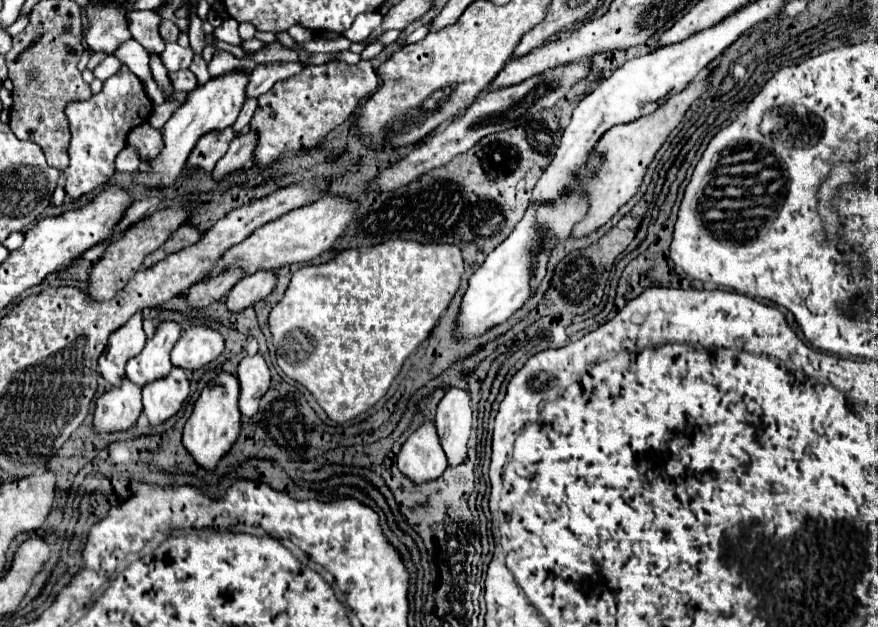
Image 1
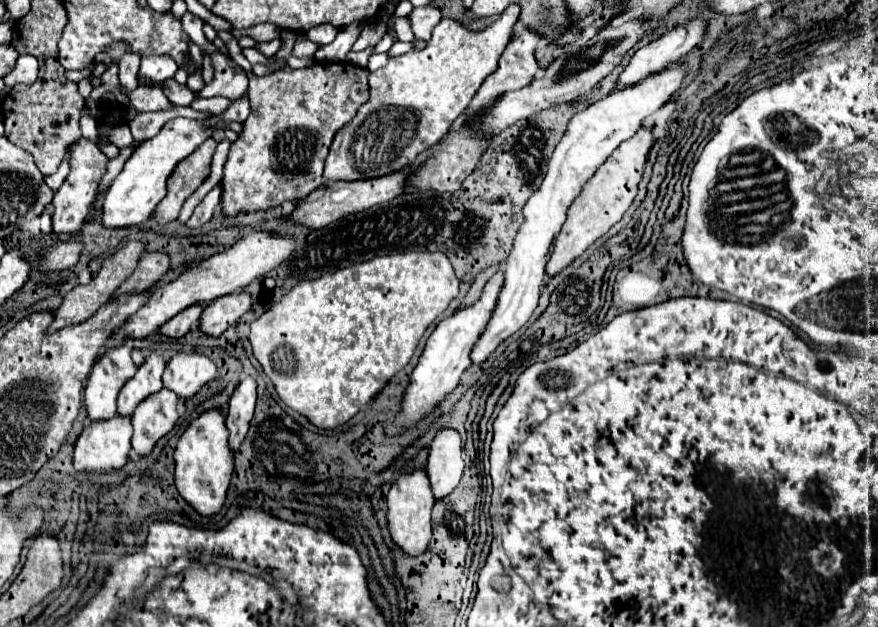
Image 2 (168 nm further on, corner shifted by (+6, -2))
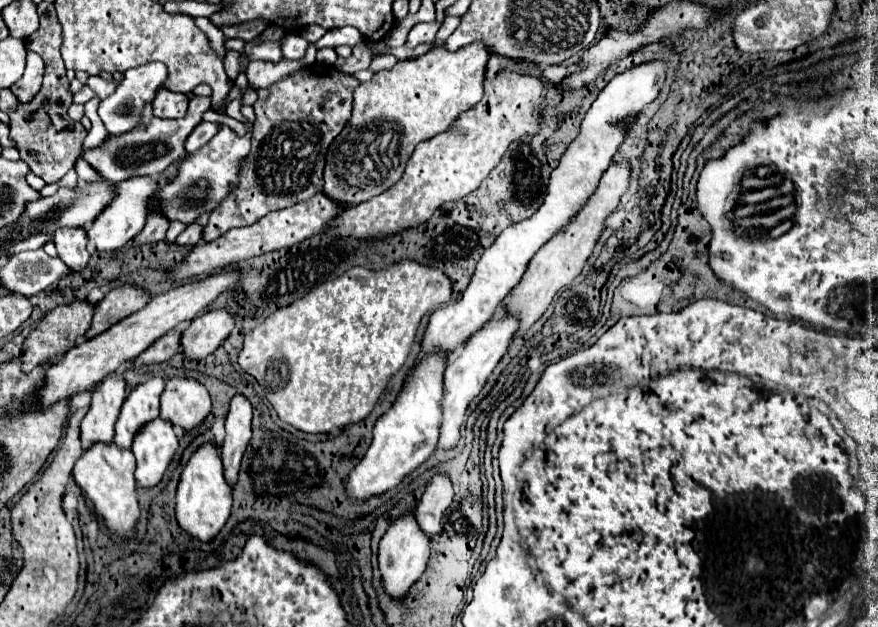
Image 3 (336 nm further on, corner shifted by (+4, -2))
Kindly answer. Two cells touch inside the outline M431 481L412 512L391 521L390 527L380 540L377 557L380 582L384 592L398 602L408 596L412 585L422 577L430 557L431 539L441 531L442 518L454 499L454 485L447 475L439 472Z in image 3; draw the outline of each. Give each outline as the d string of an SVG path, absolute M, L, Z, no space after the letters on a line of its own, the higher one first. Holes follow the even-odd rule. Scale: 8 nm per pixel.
M437 473L426 487L418 505L412 510L420 530L432 539L441 531L441 521L454 499L454 485L443 473Z
M407 512L399 519L391 521L389 526L384 537L380 540L378 550L380 582L384 592L392 600L402 602L408 596L412 585L422 577L430 557L431 539L425 536L423 530L420 530L413 512Z

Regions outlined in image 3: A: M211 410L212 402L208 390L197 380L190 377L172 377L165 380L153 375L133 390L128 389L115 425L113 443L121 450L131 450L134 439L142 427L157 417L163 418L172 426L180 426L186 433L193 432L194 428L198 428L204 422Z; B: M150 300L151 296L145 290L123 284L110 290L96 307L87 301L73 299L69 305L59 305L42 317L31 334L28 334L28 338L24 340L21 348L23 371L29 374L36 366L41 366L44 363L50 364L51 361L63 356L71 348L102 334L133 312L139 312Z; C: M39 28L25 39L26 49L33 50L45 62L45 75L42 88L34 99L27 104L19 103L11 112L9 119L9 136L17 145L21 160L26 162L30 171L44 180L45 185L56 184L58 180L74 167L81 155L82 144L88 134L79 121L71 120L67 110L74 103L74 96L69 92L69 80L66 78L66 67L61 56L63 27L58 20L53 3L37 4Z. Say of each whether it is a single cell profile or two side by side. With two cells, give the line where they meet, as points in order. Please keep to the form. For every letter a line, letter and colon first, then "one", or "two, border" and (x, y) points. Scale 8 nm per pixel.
A: two, border (166, 380), (159, 397), (159, 416)
B: two, border (95, 307), (84, 335), (85, 339)
C: one

